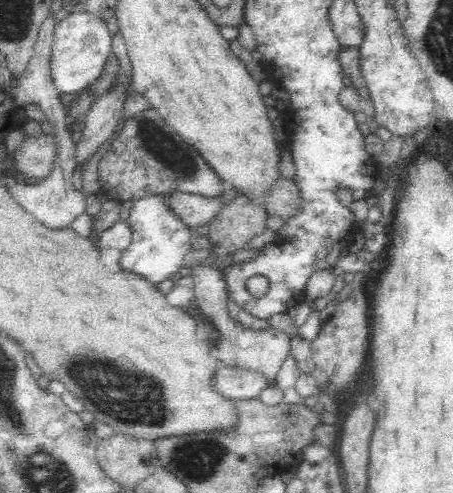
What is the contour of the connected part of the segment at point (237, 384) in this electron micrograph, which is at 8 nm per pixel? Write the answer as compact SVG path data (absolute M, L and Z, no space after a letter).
M225 366L216 373L212 388L222 393L227 399L246 400L257 398L263 389L272 384L273 381L267 380L259 372Z

